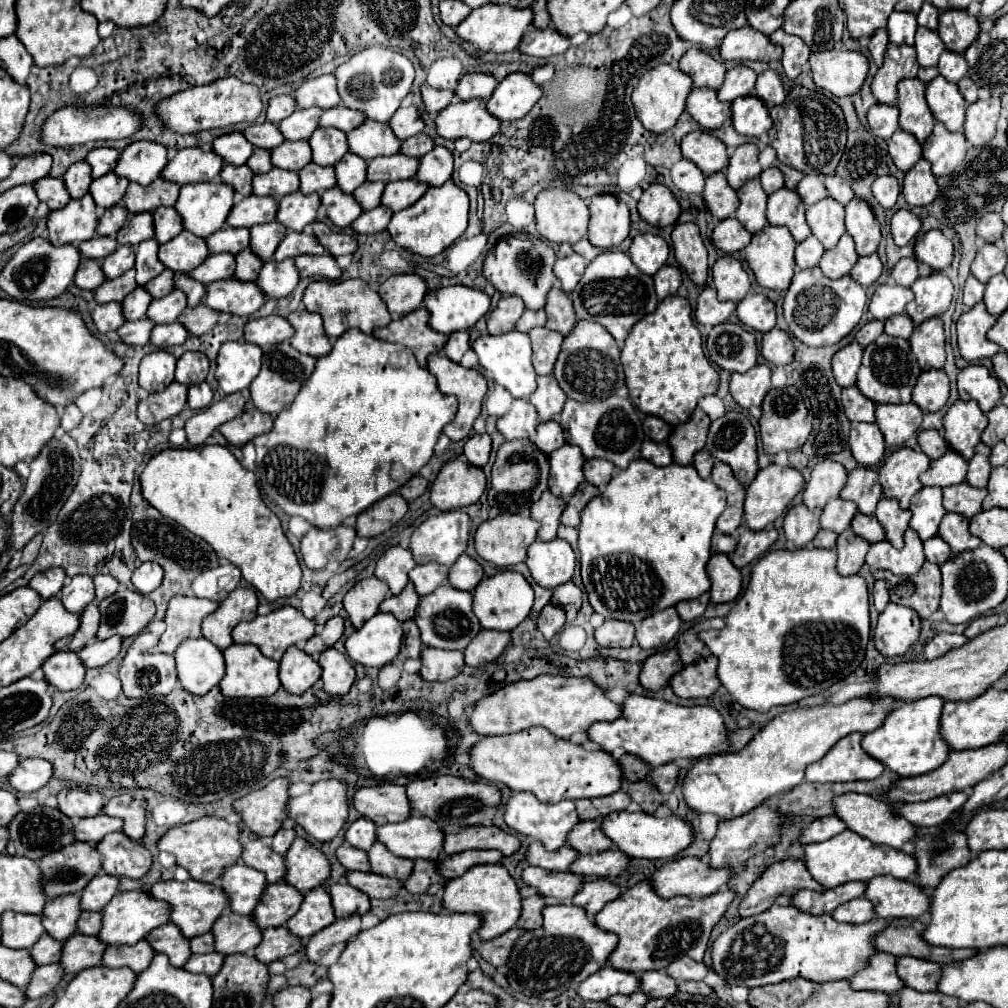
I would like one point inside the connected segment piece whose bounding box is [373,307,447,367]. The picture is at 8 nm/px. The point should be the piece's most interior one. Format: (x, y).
(412, 330)

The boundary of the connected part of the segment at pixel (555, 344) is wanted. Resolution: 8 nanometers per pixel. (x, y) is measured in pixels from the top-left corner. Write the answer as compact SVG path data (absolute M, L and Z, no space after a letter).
M537 327L529 331L529 337L533 343L533 367L537 375L549 375L557 361L563 335L547 327Z

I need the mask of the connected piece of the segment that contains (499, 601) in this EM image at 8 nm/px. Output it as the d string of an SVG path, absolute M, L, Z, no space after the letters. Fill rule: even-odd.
M501 571L493 577L485 577L473 591L473 613L481 621L483 629L513 631L529 615L531 607L533 607L533 589L525 581L525 577L517 571Z

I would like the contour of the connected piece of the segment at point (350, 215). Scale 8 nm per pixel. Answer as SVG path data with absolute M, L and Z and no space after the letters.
M339 187L327 189L321 195L321 203L327 209L327 217L331 219L333 225L337 225L339 229L349 227L361 213L359 203L355 203L355 199L351 199L351 195L343 195L339 191Z

